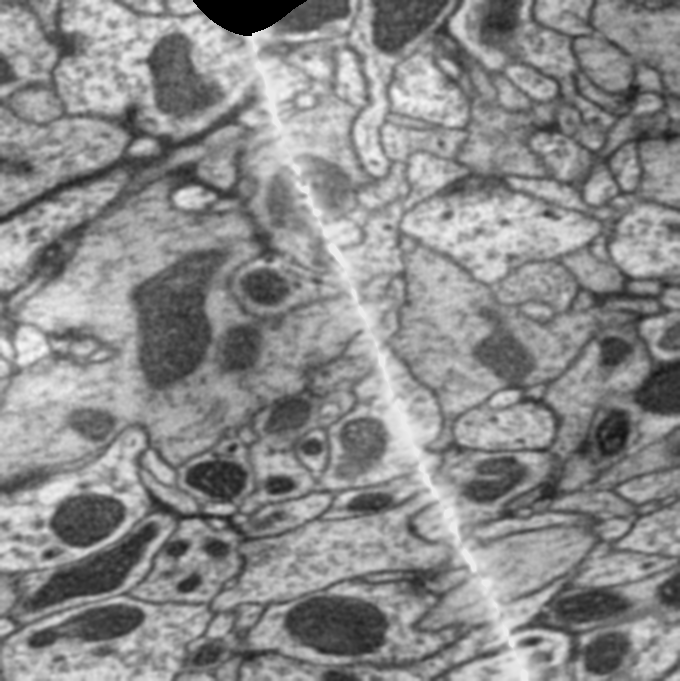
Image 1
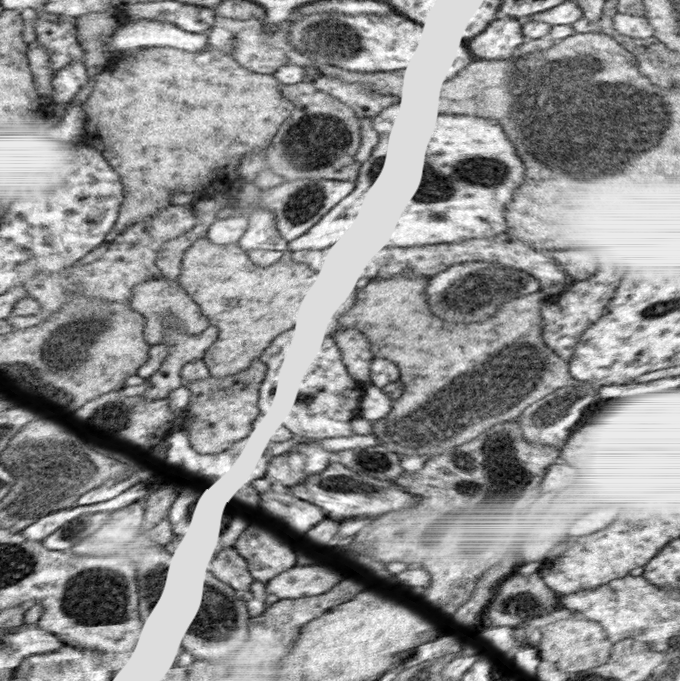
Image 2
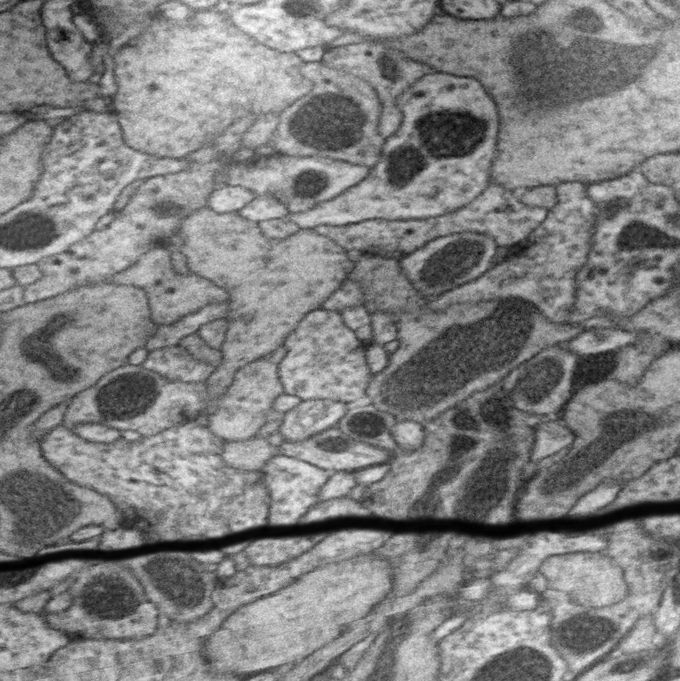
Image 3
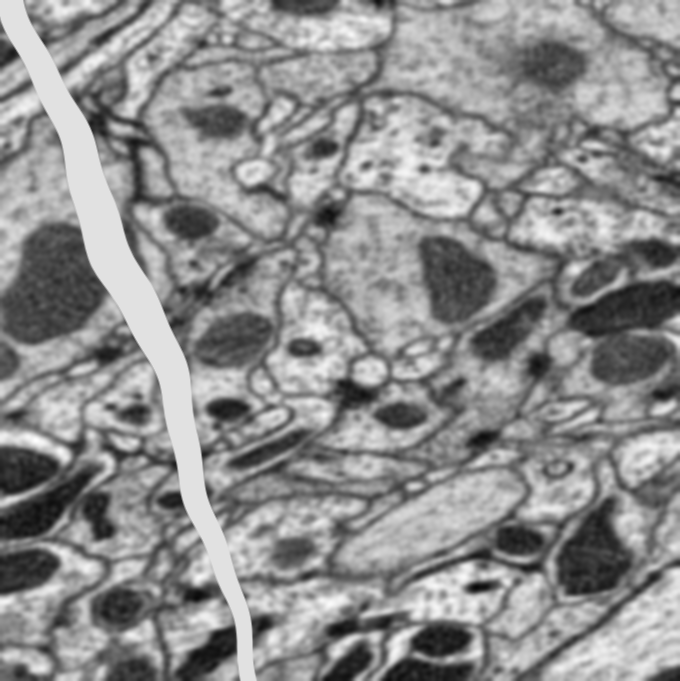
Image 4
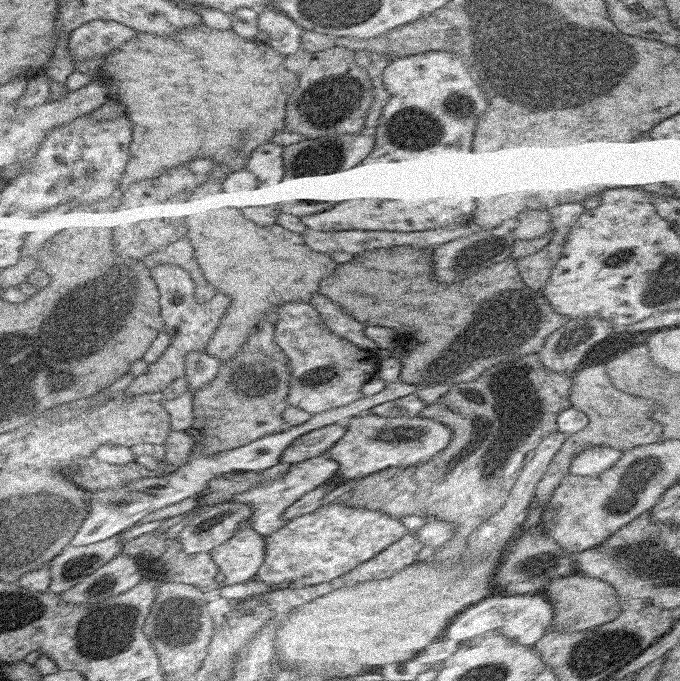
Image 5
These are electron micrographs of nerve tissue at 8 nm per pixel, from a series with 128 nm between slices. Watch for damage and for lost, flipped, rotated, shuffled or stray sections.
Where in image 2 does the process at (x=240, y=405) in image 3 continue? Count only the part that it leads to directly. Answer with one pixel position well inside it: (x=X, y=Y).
(x=220, y=412)

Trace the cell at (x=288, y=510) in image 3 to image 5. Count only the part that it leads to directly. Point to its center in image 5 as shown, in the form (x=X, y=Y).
(x=271, y=500)

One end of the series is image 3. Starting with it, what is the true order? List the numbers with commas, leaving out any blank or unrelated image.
3, 2, 5, 4, 1

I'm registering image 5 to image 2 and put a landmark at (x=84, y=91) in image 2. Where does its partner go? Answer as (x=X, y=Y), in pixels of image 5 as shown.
(x=107, y=40)

